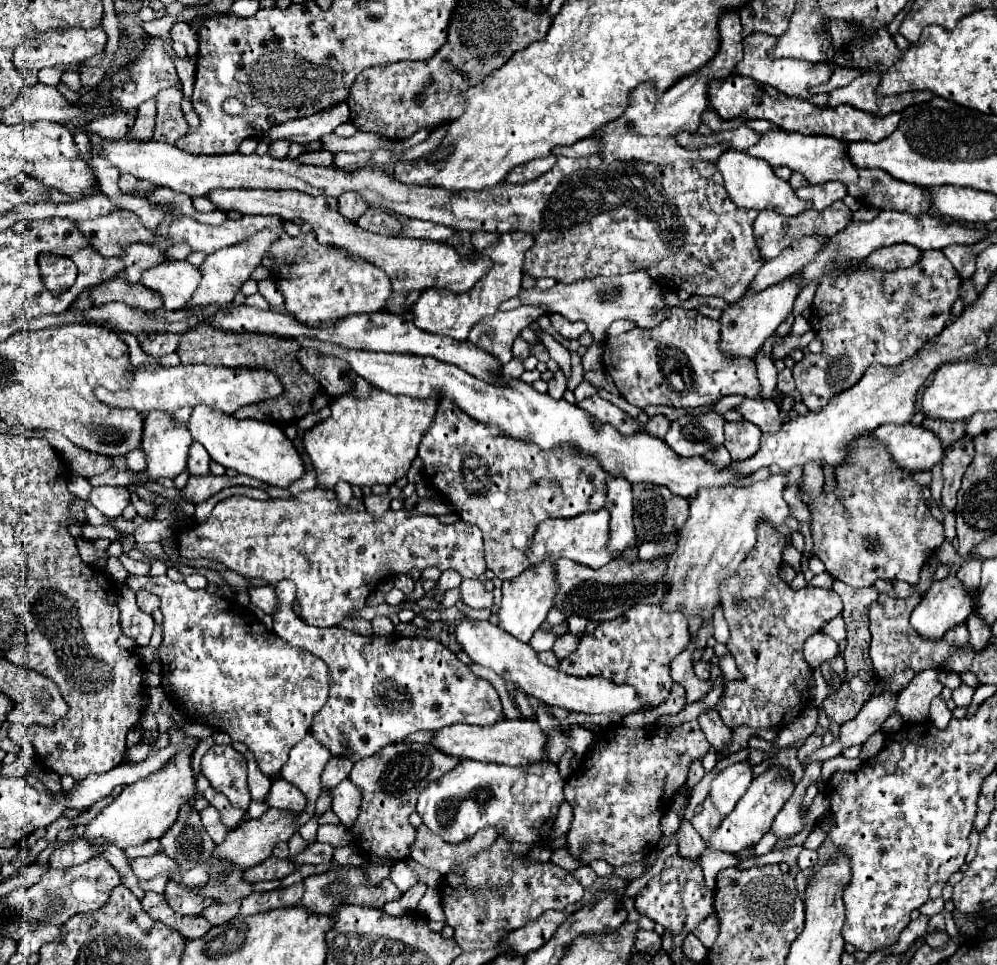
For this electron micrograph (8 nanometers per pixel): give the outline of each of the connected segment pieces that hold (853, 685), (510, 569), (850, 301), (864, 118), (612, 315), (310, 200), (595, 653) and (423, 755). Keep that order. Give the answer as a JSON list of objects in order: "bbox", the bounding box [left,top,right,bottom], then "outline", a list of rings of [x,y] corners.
[{"bbox":[822,580,878,724],"outline":[[[834,580],[833,590],[840,596],[843,603],[844,620],[848,626],[848,638],[846,638],[846,652],[844,652],[844,660],[846,660],[846,682],[842,684],[842,688],[838,688],[834,694],[826,696],[822,702],[822,710],[826,712],[830,722],[836,724],[844,724],[850,722],[852,718],[858,716],[858,710],[864,706],[864,702],[870,698],[872,690],[876,688],[876,678],[874,678],[874,670],[872,670],[872,662],[868,656],[870,650],[870,628],[868,628],[868,608],[870,604],[878,598],[878,590],[874,586],[865,588],[852,588],[848,584],[840,580]]]},{"bbox":[418,400,606,580],"outline":[[[442,400],[438,404],[436,418],[420,442],[418,458],[424,464],[424,472],[430,484],[446,502],[452,504],[454,512],[460,514],[462,520],[476,524],[482,530],[486,566],[500,580],[512,580],[530,566],[524,552],[530,546],[530,538],[542,520],[574,518],[584,512],[596,512],[602,510],[606,502],[606,472],[598,466],[596,460],[588,460],[566,446],[540,450],[532,442],[512,440],[498,432],[494,426],[472,420],[462,410],[458,410],[452,400]]]},{"bbox":[792,250,960,412],"outline":[[[924,250],[924,252],[922,252],[922,258],[920,258],[914,266],[904,268],[904,270],[876,272],[876,270],[858,270],[858,268],[860,268],[860,266],[850,266],[850,270],[846,270],[846,274],[840,274],[840,276],[822,280],[822,282],[818,284],[818,290],[816,290],[816,298],[814,298],[814,304],[812,304],[810,326],[812,326],[812,330],[822,338],[824,350],[822,350],[820,354],[806,354],[806,356],[804,356],[800,362],[796,362],[794,368],[792,368],[792,374],[794,374],[794,380],[796,380],[796,390],[802,394],[802,402],[804,402],[812,412],[822,410],[822,408],[832,400],[832,396],[836,396],[836,394],[844,392],[846,388],[854,386],[854,384],[860,380],[858,376],[862,376],[864,370],[866,370],[872,362],[878,362],[878,364],[882,364],[882,366],[886,366],[886,368],[892,368],[892,366],[898,366],[898,364],[902,364],[904,360],[908,360],[908,358],[910,358],[914,352],[918,352],[930,338],[936,338],[938,332],[944,330],[944,326],[946,326],[946,322],[948,322],[948,318],[950,318],[950,308],[952,308],[954,300],[958,298],[960,276],[958,276],[958,272],[954,270],[954,266],[950,264],[950,260],[948,260],[940,250]]]},{"bbox":[708,76,900,142],"outline":[[[730,76],[730,78],[720,78],[710,82],[708,86],[708,100],[712,110],[722,118],[722,120],[732,120],[732,118],[762,118],[786,132],[798,132],[800,134],[822,134],[822,136],[832,136],[844,142],[858,142],[858,140],[868,140],[868,142],[878,142],[886,136],[890,136],[898,122],[900,122],[900,112],[888,114],[884,118],[878,118],[874,114],[862,112],[858,108],[852,108],[850,104],[842,104],[836,108],[824,106],[812,106],[808,100],[802,98],[786,98],[782,92],[774,90],[772,86],[758,84],[752,78],[742,78],[742,76]]]},{"bbox":[518,272,662,342],"outline":[[[630,272],[622,274],[616,278],[582,278],[574,284],[556,284],[550,290],[540,290],[540,288],[530,288],[530,290],[520,290],[518,298],[522,304],[528,306],[544,306],[548,312],[562,314],[570,322],[582,320],[588,326],[588,332],[594,336],[594,342],[602,342],[608,326],[618,320],[626,318],[636,322],[640,328],[654,328],[662,316],[654,314],[652,308],[662,308],[662,288],[646,274],[646,272]]]},{"bbox":[206,188,494,294],"outline":[[[238,188],[238,190],[212,190],[210,194],[206,194],[206,198],[218,210],[224,210],[224,212],[236,210],[240,214],[276,214],[282,220],[300,218],[302,222],[308,222],[312,226],[320,244],[346,248],[348,252],[384,270],[394,290],[414,292],[414,290],[426,290],[426,288],[446,288],[454,294],[462,294],[462,292],[468,292],[494,266],[494,262],[486,256],[464,256],[456,252],[452,246],[442,242],[382,236],[382,234],[362,230],[358,224],[346,222],[346,218],[338,214],[338,202],[334,196],[310,196],[310,194],[300,194],[298,190]]]},{"bbox":[558,606,688,706],"outline":[[[640,606],[640,610],[628,610],[614,620],[604,620],[594,632],[584,634],[576,652],[562,660],[558,668],[580,678],[602,676],[614,684],[634,686],[638,698],[646,698],[650,706],[660,706],[668,700],[672,688],[670,662],[688,648],[688,642],[688,620],[682,612],[662,612],[658,606]]]},{"bbox":[350,744,460,860],"outline":[[[390,744],[370,758],[362,758],[354,764],[350,780],[362,792],[362,804],[356,824],[350,828],[358,836],[360,846],[371,855],[406,860],[410,858],[410,846],[416,838],[416,828],[408,822],[410,814],[416,810],[416,800],[422,788],[432,780],[438,780],[442,774],[452,770],[460,760],[446,756],[430,744]]]}]

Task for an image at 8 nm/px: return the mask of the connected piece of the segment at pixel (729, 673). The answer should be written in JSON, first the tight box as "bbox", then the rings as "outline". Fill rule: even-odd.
{"bbox":[719,653,739,682],"outline":[[[728,653],[726,656],[720,657],[719,667],[722,669],[725,682],[738,678],[739,671],[732,654]]]}

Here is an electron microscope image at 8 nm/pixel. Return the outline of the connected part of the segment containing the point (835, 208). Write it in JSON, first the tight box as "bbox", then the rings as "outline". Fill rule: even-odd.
{"bbox":[754,202,852,260],"outline":[[[834,202],[832,206],[828,206],[822,212],[806,210],[798,216],[792,216],[792,218],[782,216],[782,214],[774,214],[774,210],[762,210],[762,212],[758,212],[758,218],[754,222],[754,238],[756,238],[762,260],[770,260],[770,258],[776,258],[782,250],[786,250],[786,246],[790,246],[790,242],[794,242],[798,238],[804,238],[804,236],[830,238],[838,230],[846,228],[850,218],[852,218],[852,212],[848,206],[844,206],[844,202]]]}

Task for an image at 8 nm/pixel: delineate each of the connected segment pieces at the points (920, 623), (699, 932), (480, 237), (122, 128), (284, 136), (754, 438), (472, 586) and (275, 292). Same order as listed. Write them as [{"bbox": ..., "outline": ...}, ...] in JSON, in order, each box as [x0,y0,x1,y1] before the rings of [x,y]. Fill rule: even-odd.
[{"bbox":[910,578,974,640],"outline":[[[958,578],[936,580],[910,616],[912,628],[924,640],[940,640],[948,630],[962,624],[974,608],[974,600]]]},{"bbox":[692,914,718,948],"outline":[[[716,914],[706,916],[706,918],[694,928],[692,934],[694,934],[700,942],[704,942],[706,948],[710,948],[710,946],[714,944],[714,940],[716,940],[716,934],[718,934],[718,918],[716,918]]]},{"bbox":[472,232,498,252],"outline":[[[476,232],[474,236],[472,236],[472,244],[476,246],[476,250],[478,252],[482,252],[482,250],[486,250],[494,240],[498,240],[498,234],[486,234],[486,232]]]},{"bbox":[84,114,134,140],"outline":[[[116,114],[116,116],[102,116],[94,122],[88,122],[84,126],[84,132],[90,136],[90,134],[100,134],[102,138],[110,138],[110,140],[120,140],[124,138],[130,128],[132,128],[134,120],[126,114]]]},{"bbox":[260,102,350,144],"outline":[[[346,102],[340,106],[332,106],[330,110],[322,110],[308,118],[298,118],[294,122],[284,122],[278,126],[272,126],[266,134],[260,136],[262,142],[272,144],[276,140],[288,140],[298,144],[308,144],[312,140],[320,140],[326,134],[334,132],[336,126],[350,120],[350,108]]]},{"bbox":[724,422,760,460],"outline":[[[726,422],[724,426],[726,434],[726,450],[730,452],[732,460],[744,460],[750,458],[758,450],[760,442],[760,428],[752,422]]]},{"bbox":[460,580,492,608],"outline":[[[464,580],[460,584],[460,598],[470,608],[490,608],[492,606],[492,592],[488,592],[480,580]]]},{"bbox":[258,278,284,308],"outline":[[[272,278],[260,280],[260,282],[258,282],[258,290],[260,290],[260,294],[268,300],[268,304],[270,304],[272,308],[284,304],[284,296],[282,296],[282,292],[278,290],[278,286],[276,286],[276,282],[274,282]]]}]

